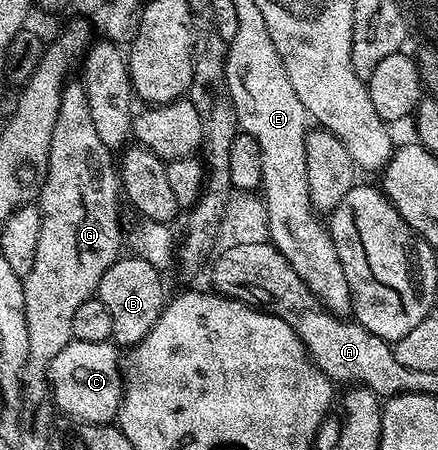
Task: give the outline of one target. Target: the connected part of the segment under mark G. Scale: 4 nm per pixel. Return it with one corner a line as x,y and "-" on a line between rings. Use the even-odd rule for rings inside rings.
81,81
66,82
61,91
59,117
55,121
55,133
51,133
51,153
47,165
47,177
39,192
41,208
41,228
39,245
35,245
35,265
31,273
24,275
25,300
27,301
27,337
31,341
29,360
25,370
25,390
23,399
33,407
48,400
51,388
47,378
51,361
59,357
61,350
73,339
72,318
79,305
97,294
103,273
122,254
121,223
117,220
117,193
119,197
119,171
115,166
115,155
99,137
95,122
88,108
85,85

